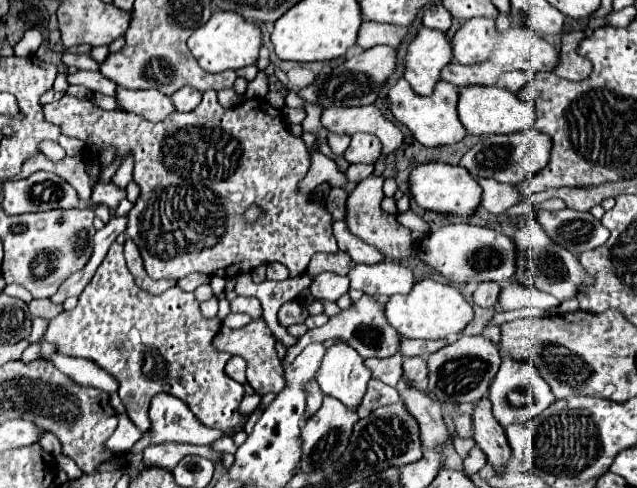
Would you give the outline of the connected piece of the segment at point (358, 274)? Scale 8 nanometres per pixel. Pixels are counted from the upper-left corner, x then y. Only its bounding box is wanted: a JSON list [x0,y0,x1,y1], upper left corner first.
[347,259,415,297]

